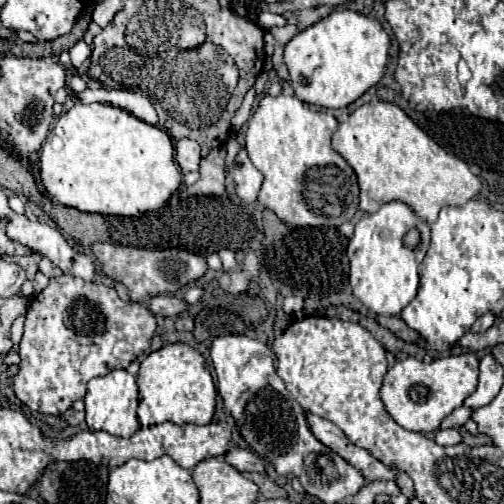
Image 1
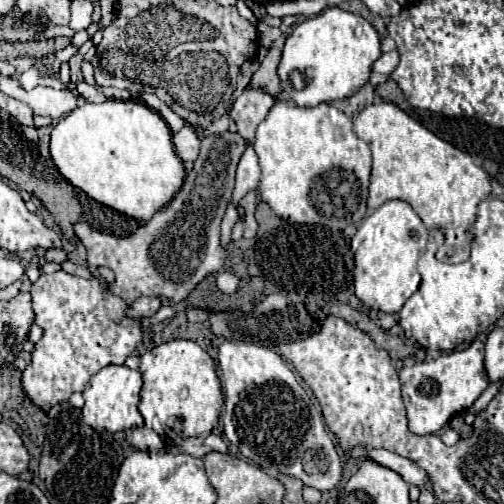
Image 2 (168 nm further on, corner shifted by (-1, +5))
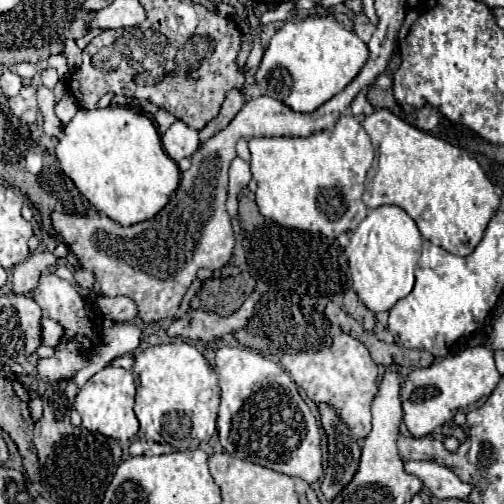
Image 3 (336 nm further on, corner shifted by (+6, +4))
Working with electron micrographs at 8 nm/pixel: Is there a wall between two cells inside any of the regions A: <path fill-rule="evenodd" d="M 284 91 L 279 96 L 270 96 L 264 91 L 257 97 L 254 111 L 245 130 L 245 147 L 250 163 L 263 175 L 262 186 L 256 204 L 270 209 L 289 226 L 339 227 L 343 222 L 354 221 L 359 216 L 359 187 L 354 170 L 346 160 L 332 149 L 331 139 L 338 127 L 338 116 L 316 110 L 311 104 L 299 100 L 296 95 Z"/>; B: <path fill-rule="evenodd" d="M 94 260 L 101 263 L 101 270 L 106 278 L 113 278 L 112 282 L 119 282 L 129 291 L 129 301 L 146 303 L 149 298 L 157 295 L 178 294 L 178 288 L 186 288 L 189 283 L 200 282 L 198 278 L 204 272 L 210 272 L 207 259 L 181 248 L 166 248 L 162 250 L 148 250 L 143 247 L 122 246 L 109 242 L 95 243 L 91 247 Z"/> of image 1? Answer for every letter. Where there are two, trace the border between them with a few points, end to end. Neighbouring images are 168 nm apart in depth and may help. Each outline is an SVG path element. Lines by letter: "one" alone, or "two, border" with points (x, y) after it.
A: one
B: one

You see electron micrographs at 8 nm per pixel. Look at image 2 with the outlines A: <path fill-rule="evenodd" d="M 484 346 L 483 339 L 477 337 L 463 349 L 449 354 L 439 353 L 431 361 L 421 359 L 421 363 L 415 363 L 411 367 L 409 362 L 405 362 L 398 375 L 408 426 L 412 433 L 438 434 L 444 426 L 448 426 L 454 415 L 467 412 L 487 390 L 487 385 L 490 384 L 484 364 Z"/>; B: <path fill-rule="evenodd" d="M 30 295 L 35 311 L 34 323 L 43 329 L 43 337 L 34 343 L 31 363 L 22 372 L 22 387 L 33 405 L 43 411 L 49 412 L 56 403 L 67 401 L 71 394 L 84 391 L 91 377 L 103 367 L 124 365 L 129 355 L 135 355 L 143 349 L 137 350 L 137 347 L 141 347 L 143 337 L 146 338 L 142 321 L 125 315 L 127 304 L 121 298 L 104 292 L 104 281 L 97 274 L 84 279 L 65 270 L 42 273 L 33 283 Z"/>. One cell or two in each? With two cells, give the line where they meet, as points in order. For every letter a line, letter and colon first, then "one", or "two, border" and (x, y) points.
A: one
B: one

